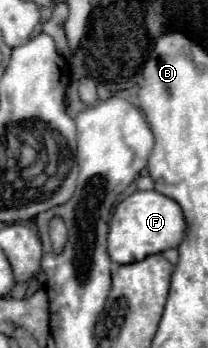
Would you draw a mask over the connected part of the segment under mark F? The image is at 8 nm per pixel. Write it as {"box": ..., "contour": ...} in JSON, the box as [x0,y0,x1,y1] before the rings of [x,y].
{"box":[108,190,184,264],"contour":[[[156,190],[134,192],[126,200],[122,200],[114,210],[108,232],[108,254],[116,264],[140,262],[146,256],[160,254],[168,248],[176,248],[182,242],[184,228],[184,214],[174,200]]]}

